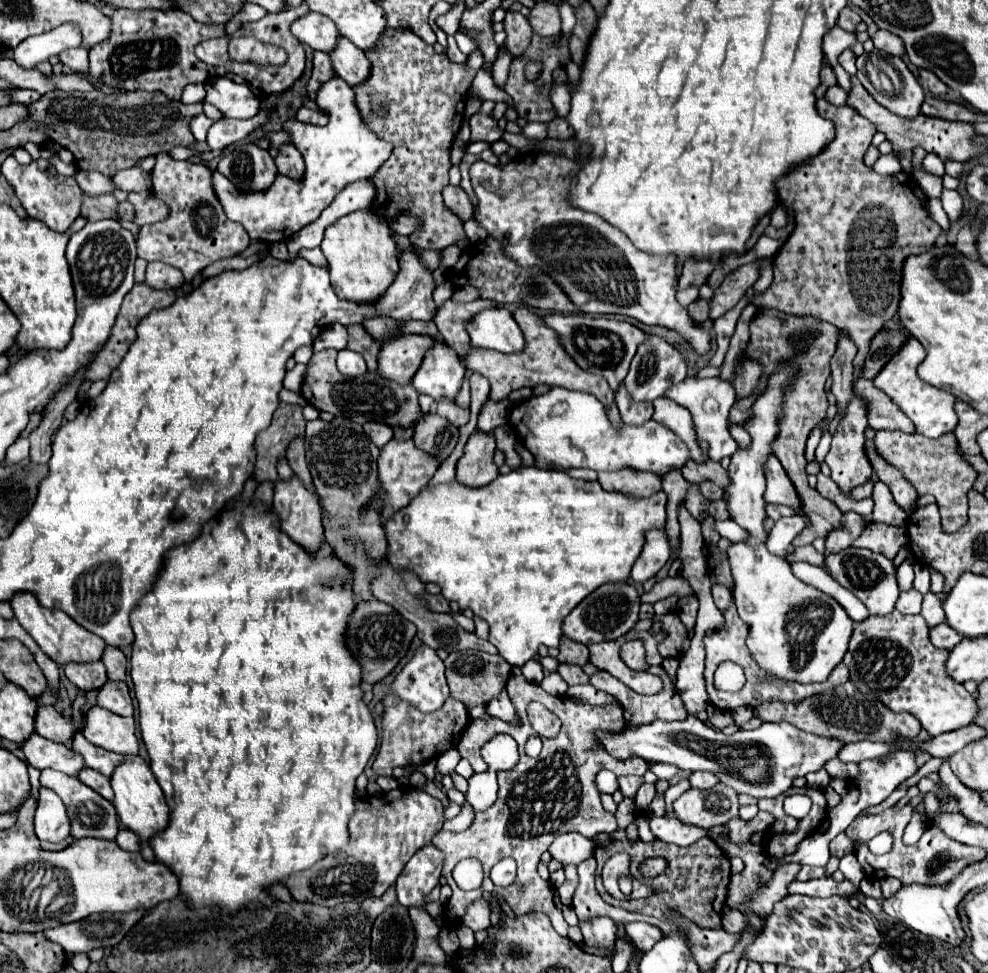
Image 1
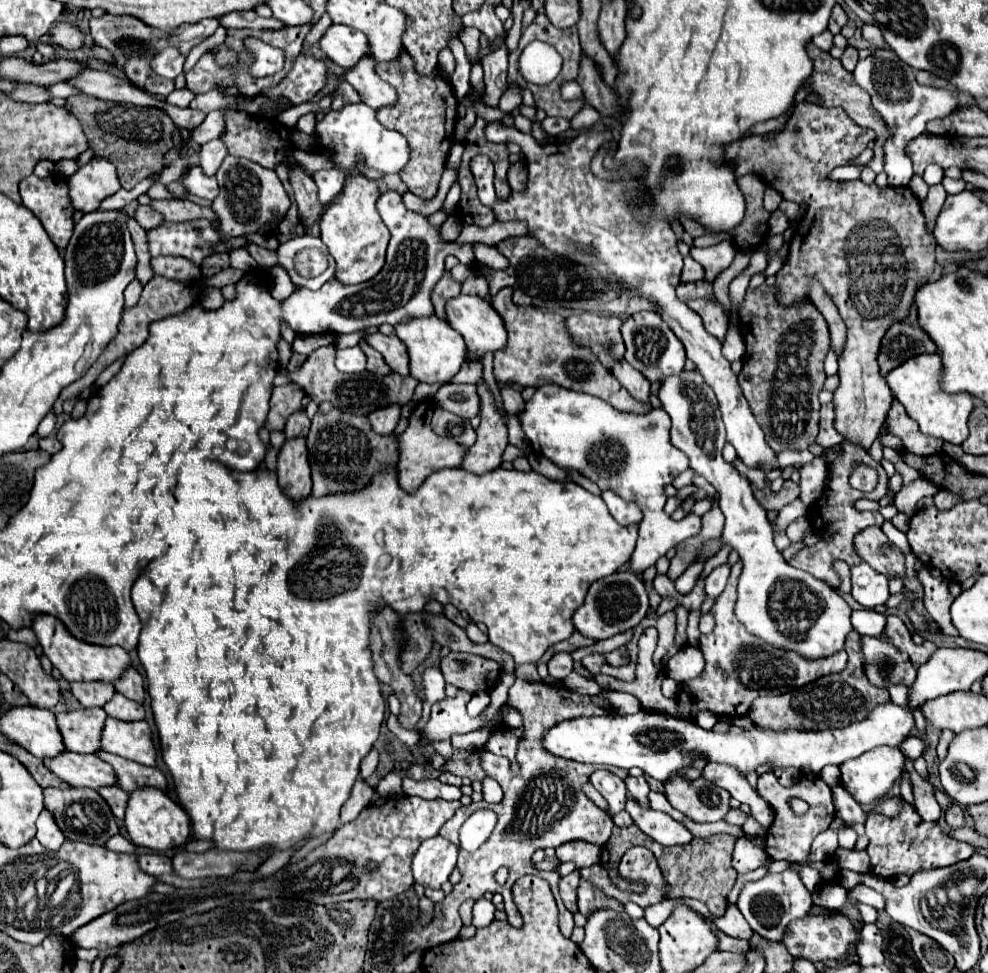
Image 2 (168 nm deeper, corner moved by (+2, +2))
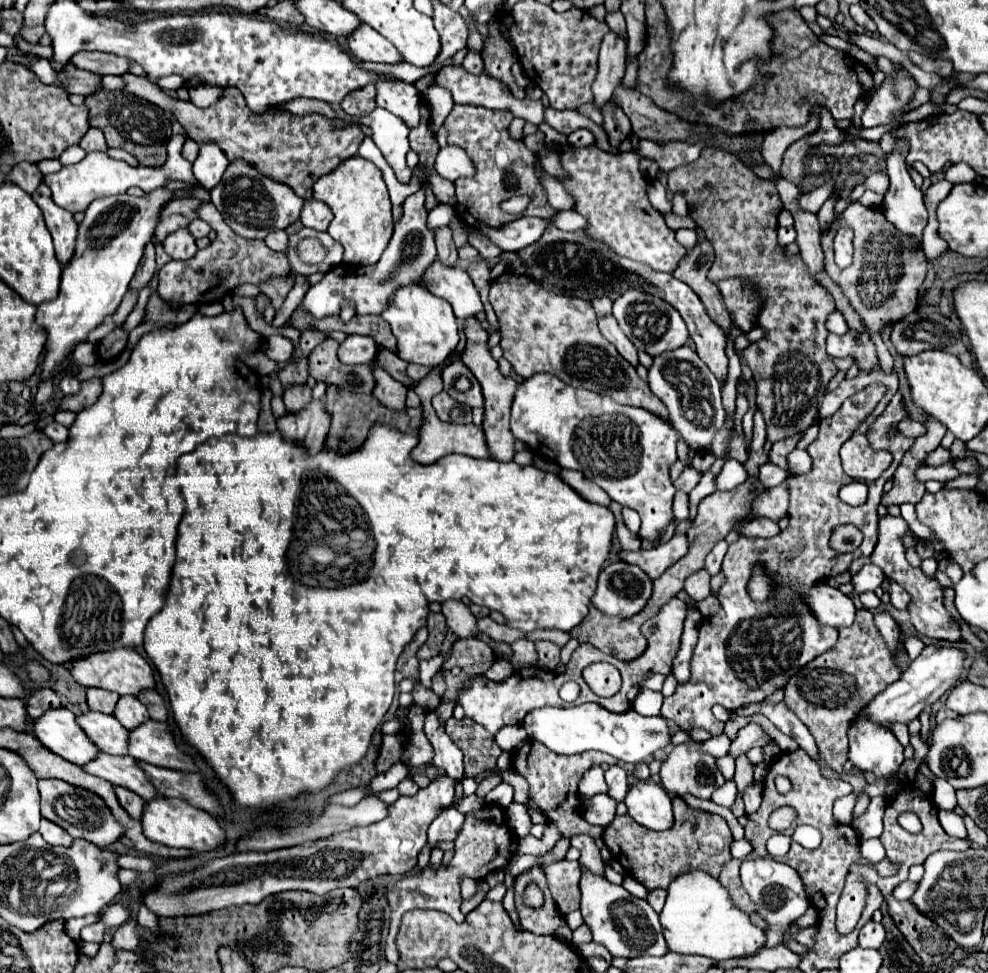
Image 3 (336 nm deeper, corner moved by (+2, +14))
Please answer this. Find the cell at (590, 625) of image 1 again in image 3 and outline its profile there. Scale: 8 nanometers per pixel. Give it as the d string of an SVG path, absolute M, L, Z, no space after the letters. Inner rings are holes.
M616 560L600 572L592 606L606 616L632 618L646 606L650 594L652 580L646 572L624 560Z

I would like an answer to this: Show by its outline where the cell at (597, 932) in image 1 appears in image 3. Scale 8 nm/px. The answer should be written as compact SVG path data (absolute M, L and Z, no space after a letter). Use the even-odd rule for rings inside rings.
M572 836L572 838L570 838L570 844L580 850L580 860L578 860L578 862L580 862L580 866L582 866L584 870L592 872L594 876L604 876L606 864L604 864L604 860L600 858L600 852L598 852L598 848L596 848L596 844L594 844L592 838Z

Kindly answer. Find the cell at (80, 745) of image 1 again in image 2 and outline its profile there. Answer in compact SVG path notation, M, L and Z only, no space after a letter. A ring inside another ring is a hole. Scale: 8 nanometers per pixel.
M98 752L96 756L100 756L104 762L108 762L116 770L116 776L120 780L118 786L122 790L134 792L136 788L154 786L154 788L168 792L168 780L158 768L146 768L142 764L134 764L130 760L124 760L124 758L108 754L108 752Z

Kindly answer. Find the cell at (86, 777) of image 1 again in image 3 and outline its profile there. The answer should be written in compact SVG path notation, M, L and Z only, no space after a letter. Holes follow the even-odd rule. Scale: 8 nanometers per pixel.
M114 786L114 792L116 792L116 796L118 796L120 806L122 806L132 818L140 820L140 818L142 818L142 806L144 806L144 800L142 800L138 794L134 794L134 792L130 792L130 790L122 788L122 786Z

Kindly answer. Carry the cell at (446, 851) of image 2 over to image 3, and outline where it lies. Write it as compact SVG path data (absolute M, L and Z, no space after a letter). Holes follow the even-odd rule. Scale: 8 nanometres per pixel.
M462 798L454 800L450 808L446 808L428 828L428 844L434 848L438 848L440 842L446 842L446 840L454 840L462 822L464 822L464 816L456 810L454 804L460 804Z

